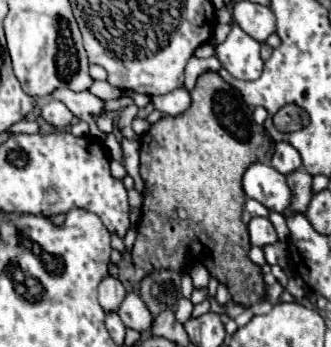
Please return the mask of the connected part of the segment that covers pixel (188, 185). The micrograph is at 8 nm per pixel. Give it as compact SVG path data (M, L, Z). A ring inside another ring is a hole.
M204 73L190 95L192 105L188 111L176 117L166 115L144 135L140 135L140 177L144 179L144 203L142 219L138 223L138 237L132 249L132 261L136 269L142 269L144 273L160 269L188 271L186 263L198 261L214 279L218 279L218 283L228 287L232 301L242 307L252 307L266 299L266 283L262 269L248 259L248 229L240 219L246 201L242 191L242 175L248 165L272 159L274 141L266 129L252 119L252 107L248 107L242 95L218 73Z

